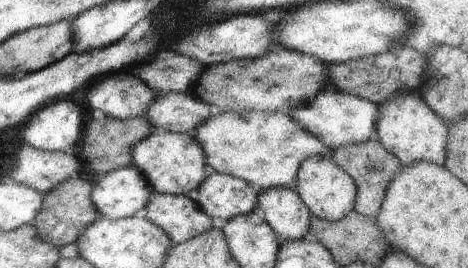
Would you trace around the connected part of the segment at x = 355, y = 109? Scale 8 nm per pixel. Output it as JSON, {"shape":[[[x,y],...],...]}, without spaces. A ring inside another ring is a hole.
{"shape":[[[327,86],[327,90],[324,87],[322,92],[307,105],[290,111],[289,116],[303,125],[310,134],[323,140],[331,149],[378,139],[376,131],[380,106],[369,100],[342,93],[331,86]]]}

